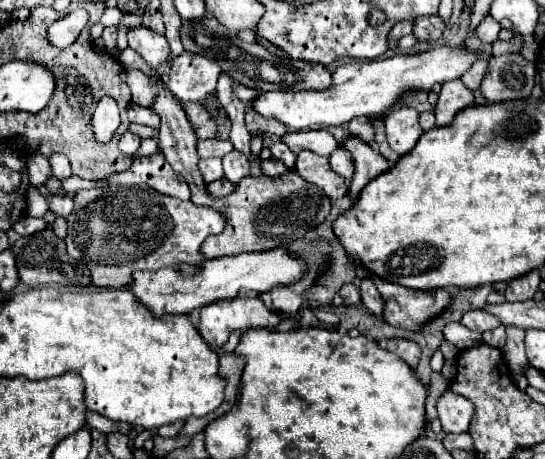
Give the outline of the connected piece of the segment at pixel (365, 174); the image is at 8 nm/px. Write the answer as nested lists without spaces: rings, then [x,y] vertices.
[[[353,135],[343,139],[343,147],[347,151],[351,151],[353,159],[355,159],[355,175],[353,175],[353,181],[351,181],[349,195],[351,195],[351,199],[357,199],[359,191],[371,179],[375,179],[377,175],[381,175],[383,171],[389,169],[389,163],[377,149],[373,149],[369,143],[365,143],[365,141],[361,141]]]

